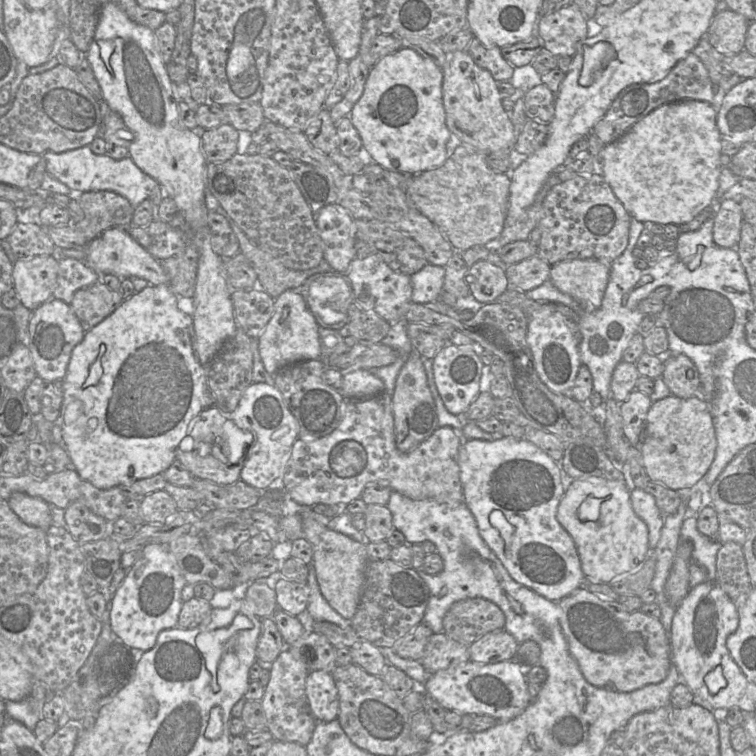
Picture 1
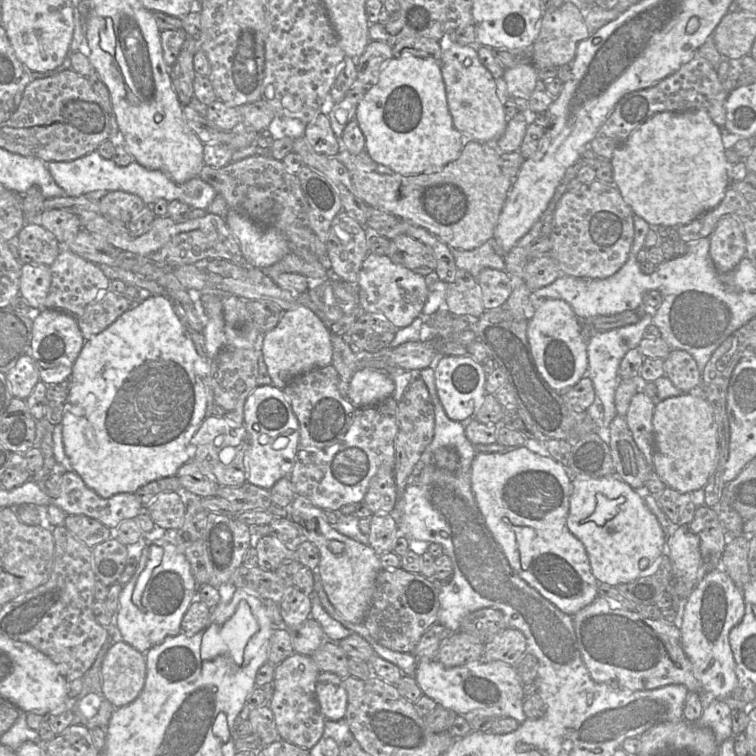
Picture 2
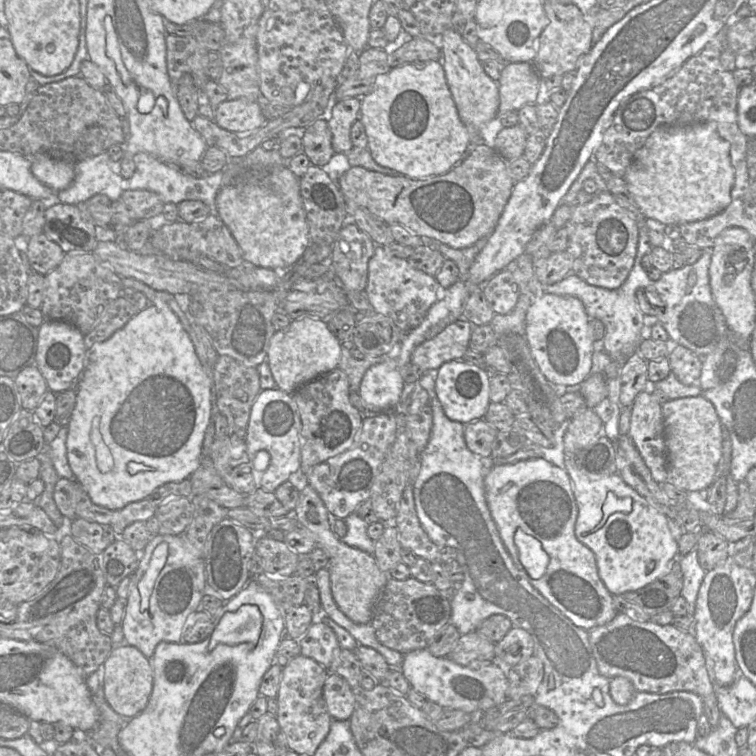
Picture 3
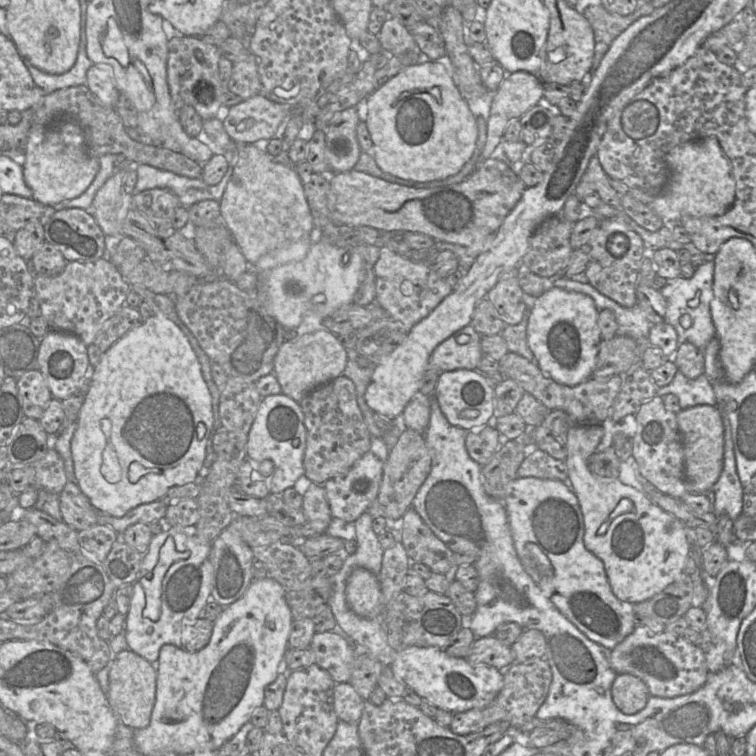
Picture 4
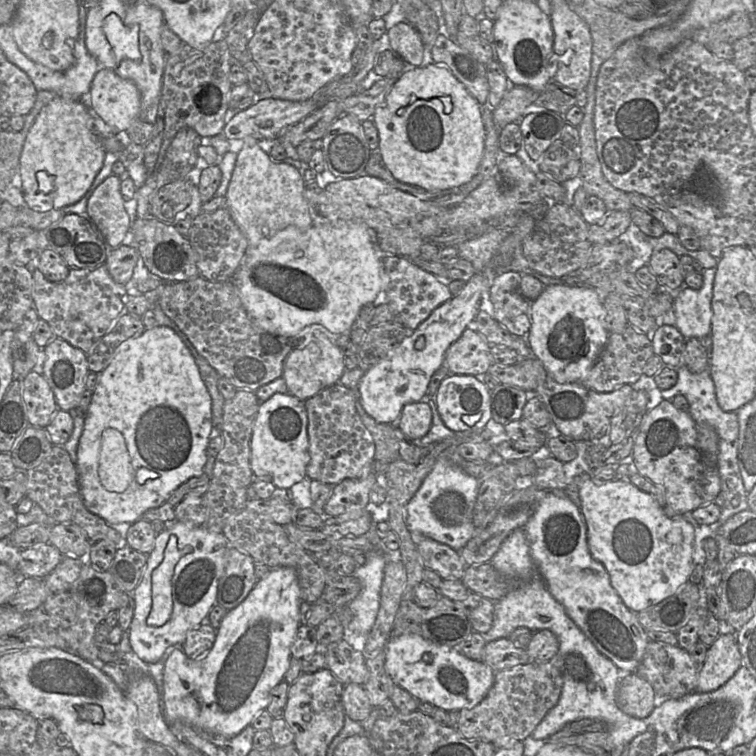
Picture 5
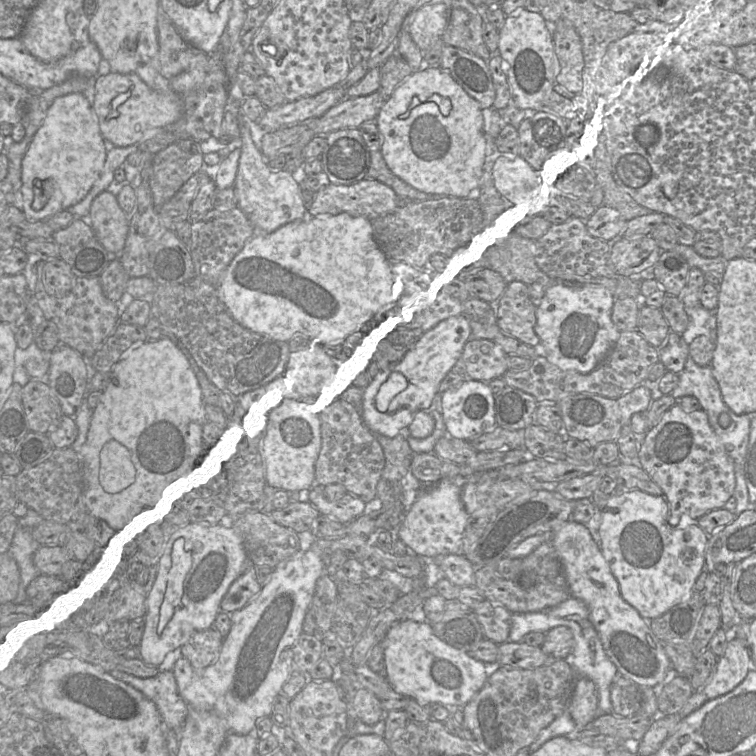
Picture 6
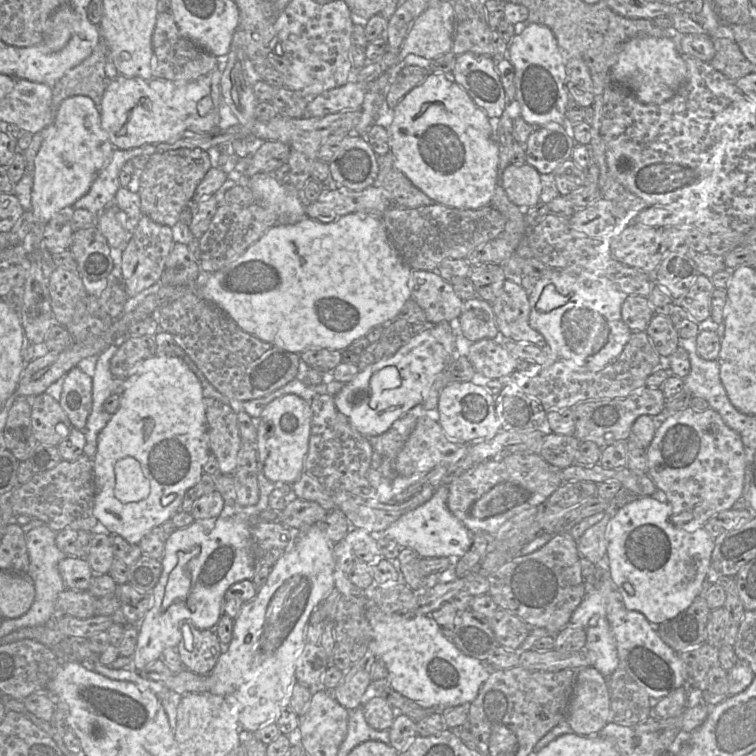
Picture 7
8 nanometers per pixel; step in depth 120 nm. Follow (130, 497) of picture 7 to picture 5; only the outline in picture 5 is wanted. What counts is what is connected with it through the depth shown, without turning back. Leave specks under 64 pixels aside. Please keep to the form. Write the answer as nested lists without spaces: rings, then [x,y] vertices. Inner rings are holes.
[[[114,428],[102,433],[99,477],[109,492],[124,492],[133,478],[131,458],[123,435]]]

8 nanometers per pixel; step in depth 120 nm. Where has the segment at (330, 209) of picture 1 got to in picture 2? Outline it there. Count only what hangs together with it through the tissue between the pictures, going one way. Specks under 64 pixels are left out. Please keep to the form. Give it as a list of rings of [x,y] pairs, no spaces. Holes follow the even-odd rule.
[[[341,210],[331,223],[327,253],[332,273],[357,284],[361,265],[369,253],[366,227]]]

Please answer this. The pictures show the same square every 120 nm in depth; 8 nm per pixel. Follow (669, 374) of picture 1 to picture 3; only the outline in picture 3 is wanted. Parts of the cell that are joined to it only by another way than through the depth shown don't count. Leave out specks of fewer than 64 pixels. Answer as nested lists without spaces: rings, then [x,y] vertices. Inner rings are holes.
[[[671,345],[668,361],[671,372],[682,384],[699,384],[702,362],[690,349],[682,345]]]

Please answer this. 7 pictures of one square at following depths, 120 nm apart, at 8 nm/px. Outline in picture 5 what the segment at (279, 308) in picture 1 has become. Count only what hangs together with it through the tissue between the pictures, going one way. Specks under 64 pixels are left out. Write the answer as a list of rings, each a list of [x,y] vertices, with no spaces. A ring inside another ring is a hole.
[[[325,335],[316,337],[302,349],[292,349],[284,361],[282,374],[288,393],[299,400],[305,401],[321,390],[339,382],[345,371],[344,358],[341,349]]]

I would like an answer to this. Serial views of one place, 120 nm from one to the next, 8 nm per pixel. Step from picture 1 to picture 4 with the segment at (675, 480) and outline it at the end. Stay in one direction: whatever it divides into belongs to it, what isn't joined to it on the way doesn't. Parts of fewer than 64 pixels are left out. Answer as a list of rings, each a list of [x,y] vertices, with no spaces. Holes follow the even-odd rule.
[[[696,405],[676,413],[682,436],[688,492],[707,493],[718,480],[724,462],[724,426],[719,409],[711,405]]]

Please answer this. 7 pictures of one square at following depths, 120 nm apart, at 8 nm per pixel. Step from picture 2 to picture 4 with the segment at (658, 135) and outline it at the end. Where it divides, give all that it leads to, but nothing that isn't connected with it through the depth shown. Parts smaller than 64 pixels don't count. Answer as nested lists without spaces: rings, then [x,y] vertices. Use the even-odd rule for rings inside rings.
[[[714,136],[683,142],[666,155],[669,178],[648,205],[663,223],[678,223],[684,216],[715,217],[726,213],[735,200],[731,164]]]

